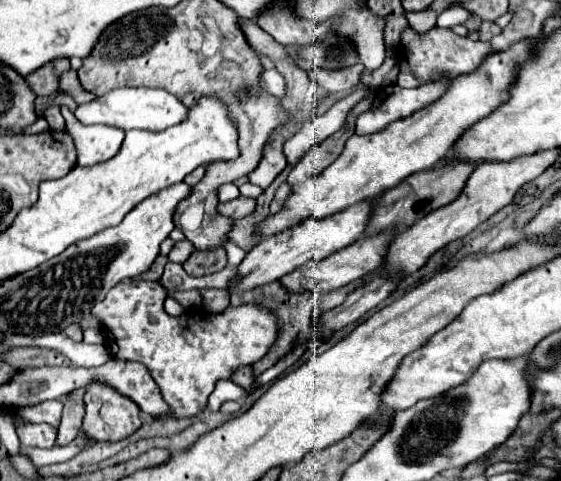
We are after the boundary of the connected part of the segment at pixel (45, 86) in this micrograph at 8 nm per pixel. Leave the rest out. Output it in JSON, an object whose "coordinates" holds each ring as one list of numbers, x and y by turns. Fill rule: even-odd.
{"coordinates":[[55,59,53,63,47,63,45,67,39,67,37,71,29,73,25,81,37,95,53,95,59,89,59,75,69,71,69,61,67,59]]}

